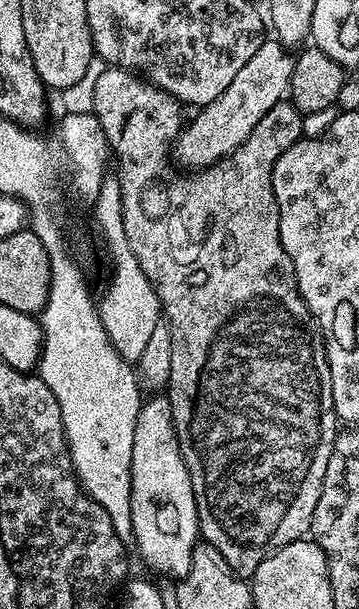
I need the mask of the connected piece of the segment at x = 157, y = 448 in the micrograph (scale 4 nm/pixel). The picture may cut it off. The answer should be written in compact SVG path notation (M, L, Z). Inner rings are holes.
M154 395L147 400L136 415L136 435L132 435L132 491L130 510L132 511L132 541L138 544L138 553L166 579L180 579L190 570L190 560L195 545L200 541L198 508L192 491L192 479L180 451L176 427L172 419L170 398Z

